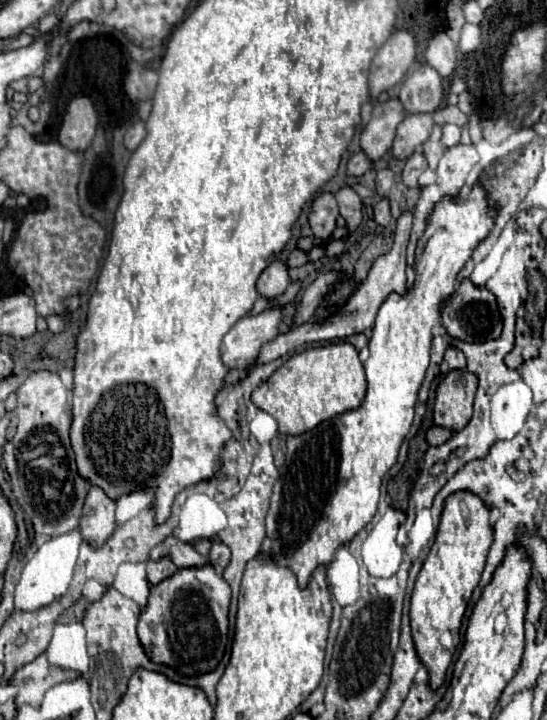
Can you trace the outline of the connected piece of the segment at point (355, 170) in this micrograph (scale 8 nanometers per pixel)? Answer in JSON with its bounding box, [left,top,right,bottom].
[348,152,372,176]

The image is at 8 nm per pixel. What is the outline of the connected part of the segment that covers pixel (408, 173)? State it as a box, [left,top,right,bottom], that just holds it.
[402,152,428,188]

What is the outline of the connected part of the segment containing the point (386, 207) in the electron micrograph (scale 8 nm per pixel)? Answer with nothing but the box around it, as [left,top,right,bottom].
[374,200,392,226]

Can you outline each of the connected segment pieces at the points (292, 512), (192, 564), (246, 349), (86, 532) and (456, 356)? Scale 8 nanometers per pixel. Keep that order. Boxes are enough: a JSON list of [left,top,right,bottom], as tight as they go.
[[266,186,494,588],[166,536,208,568],[222,306,284,368],[80,488,116,548],[444,348,466,370]]

